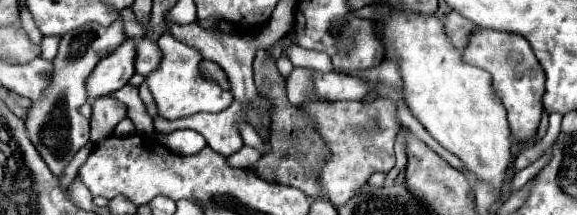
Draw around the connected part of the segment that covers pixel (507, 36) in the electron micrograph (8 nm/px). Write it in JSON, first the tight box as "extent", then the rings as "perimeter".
{"extent":[463,30,545,142],"perimeter":[[[475,30],[469,44],[463,50],[463,60],[467,64],[479,66],[493,76],[493,88],[501,96],[507,110],[511,134],[515,142],[527,142],[535,136],[539,120],[543,116],[541,98],[545,94],[545,72],[539,66],[529,42],[521,34],[511,34],[503,30]]]}

